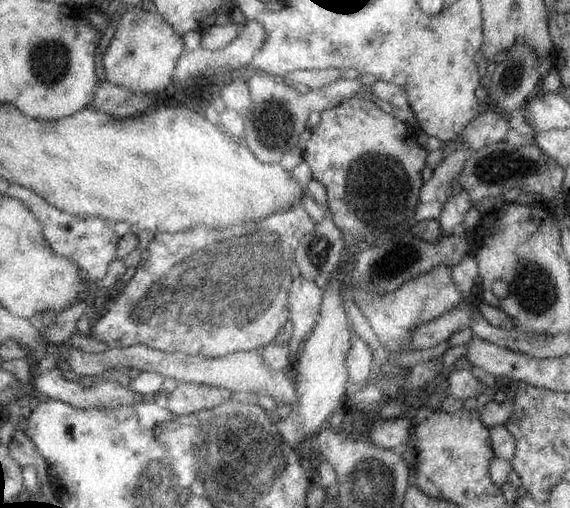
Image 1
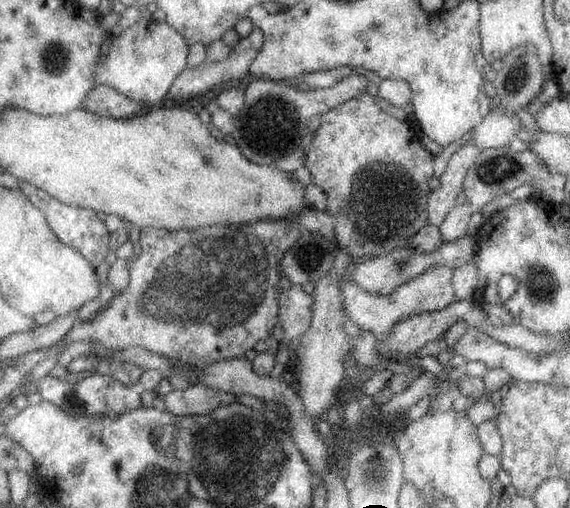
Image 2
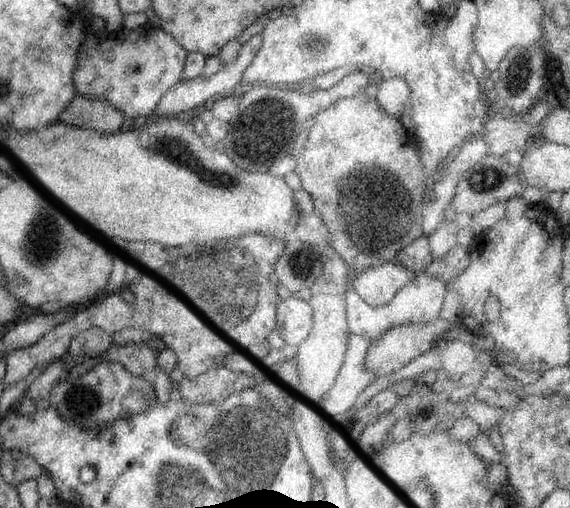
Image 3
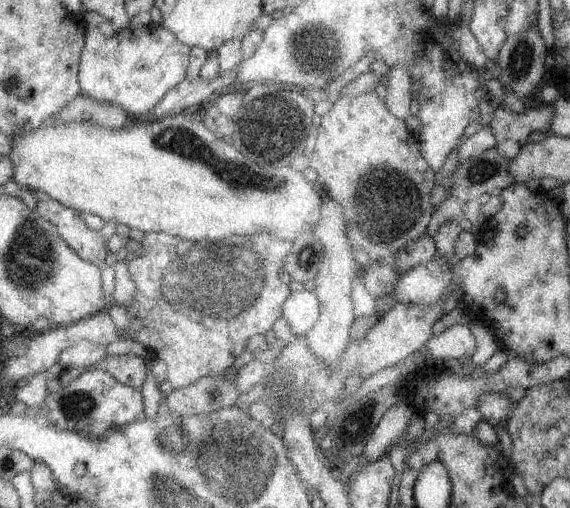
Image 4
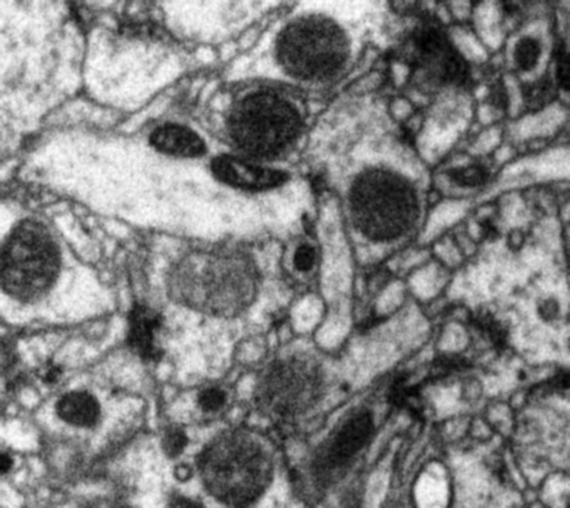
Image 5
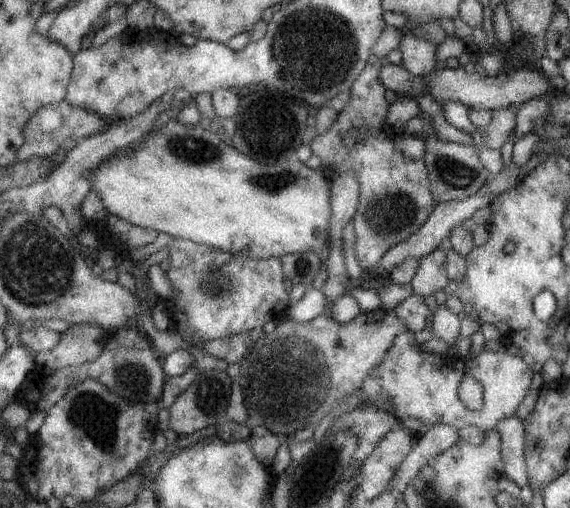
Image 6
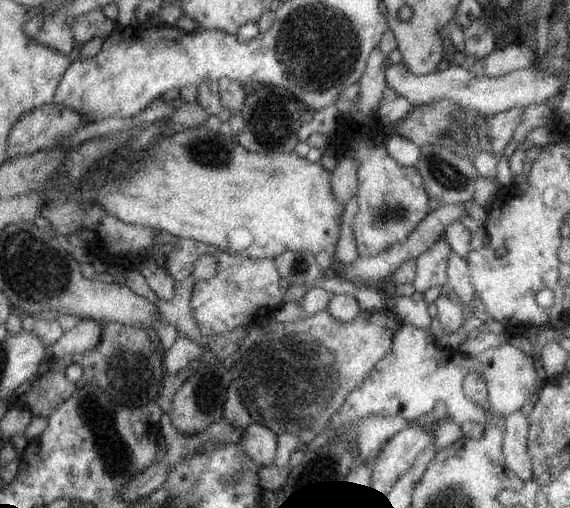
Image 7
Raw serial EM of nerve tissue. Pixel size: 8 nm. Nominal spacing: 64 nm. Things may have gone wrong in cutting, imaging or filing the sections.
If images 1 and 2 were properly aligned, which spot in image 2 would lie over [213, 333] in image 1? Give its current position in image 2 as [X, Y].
[205, 335]

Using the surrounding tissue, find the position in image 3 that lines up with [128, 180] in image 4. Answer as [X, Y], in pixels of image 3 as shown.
[116, 192]

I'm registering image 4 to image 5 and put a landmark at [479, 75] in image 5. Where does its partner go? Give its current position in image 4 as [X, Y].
[475, 74]

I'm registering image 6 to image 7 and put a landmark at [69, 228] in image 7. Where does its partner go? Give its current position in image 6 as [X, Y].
[77, 225]

